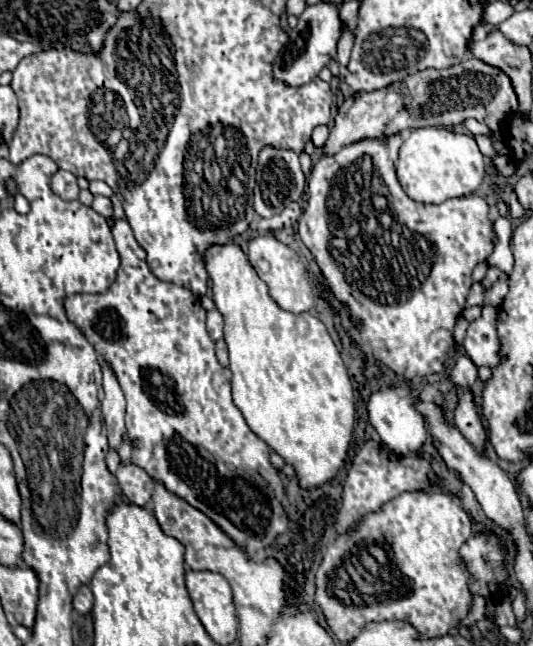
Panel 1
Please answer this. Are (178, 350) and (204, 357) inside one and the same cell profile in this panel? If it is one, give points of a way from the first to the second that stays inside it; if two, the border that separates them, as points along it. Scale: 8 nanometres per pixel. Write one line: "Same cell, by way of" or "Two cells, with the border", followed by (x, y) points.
Same cell, by way of (191, 349)

